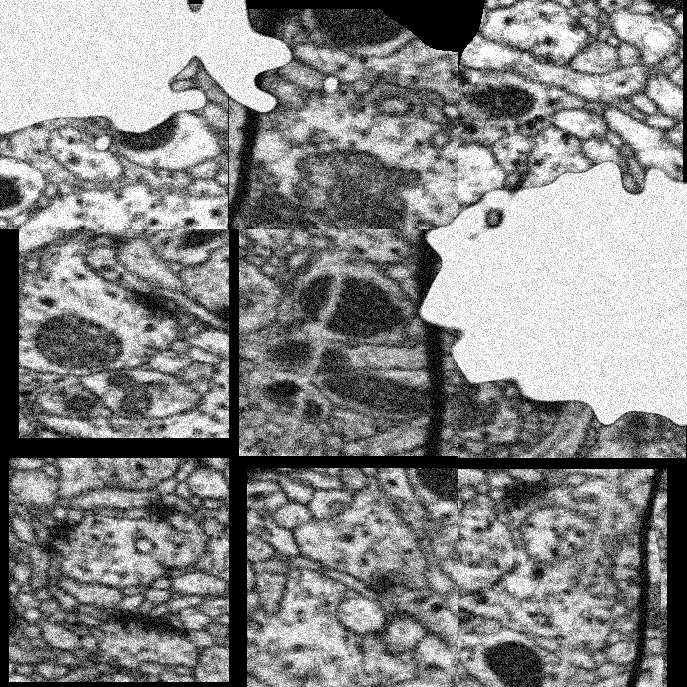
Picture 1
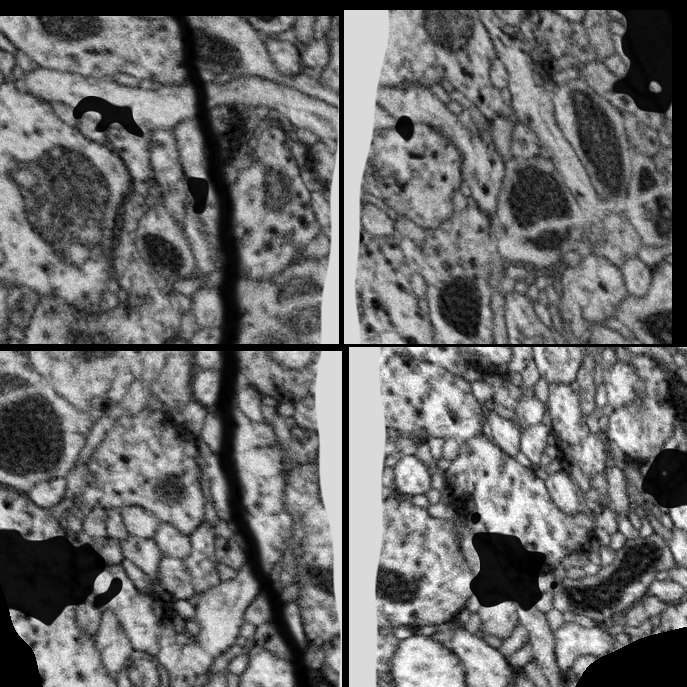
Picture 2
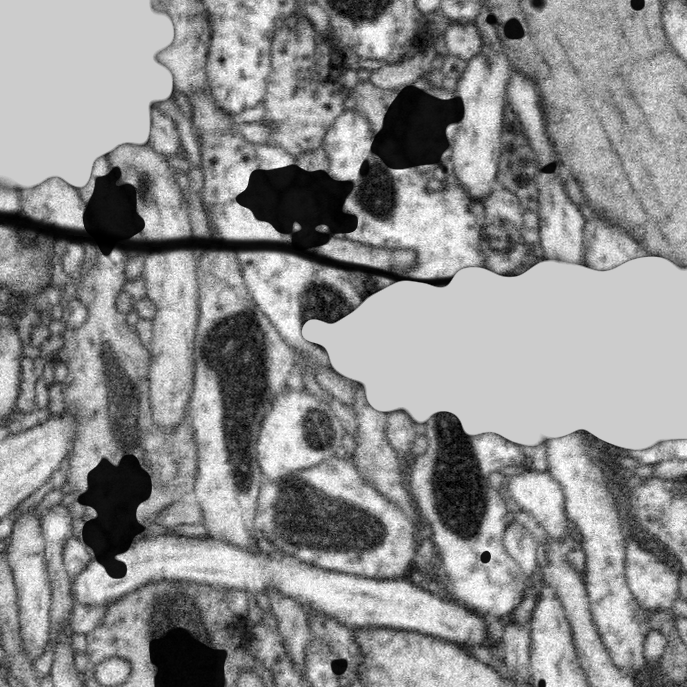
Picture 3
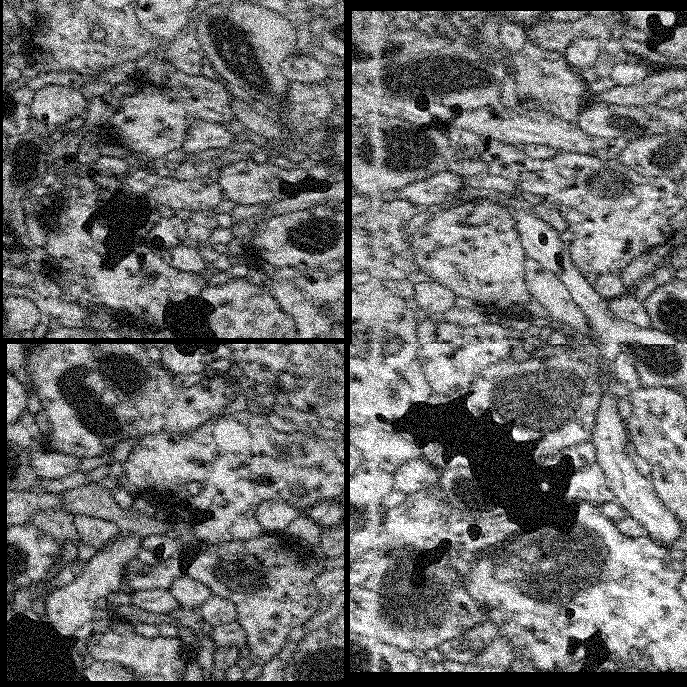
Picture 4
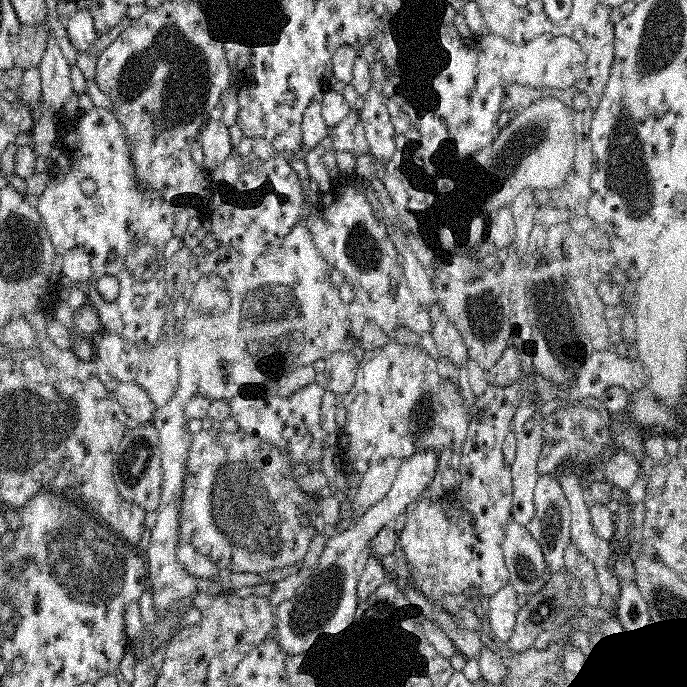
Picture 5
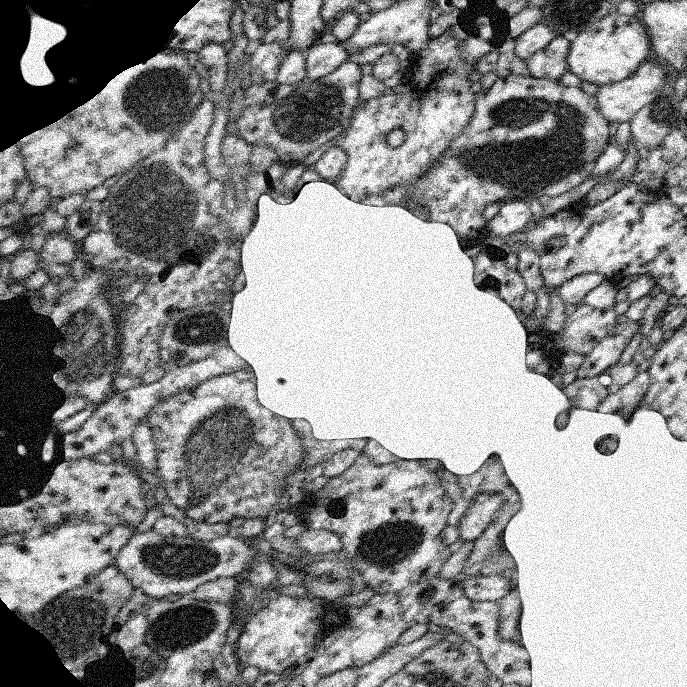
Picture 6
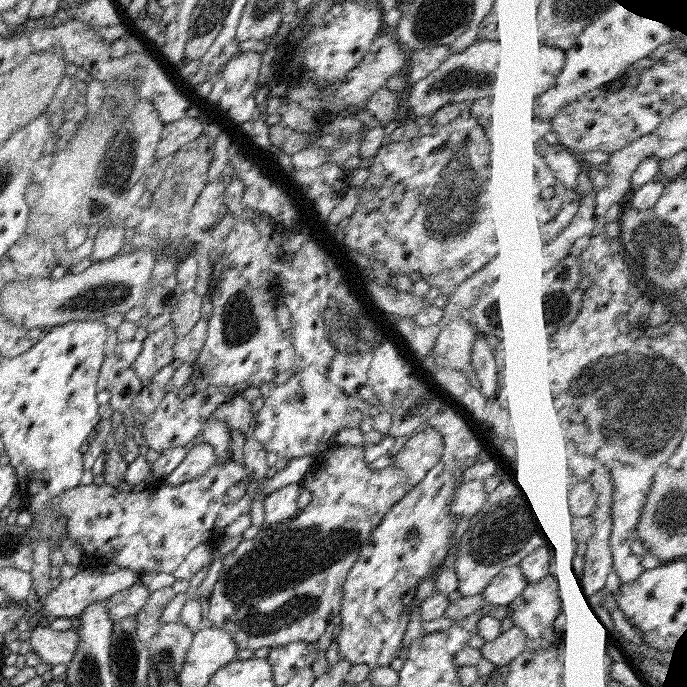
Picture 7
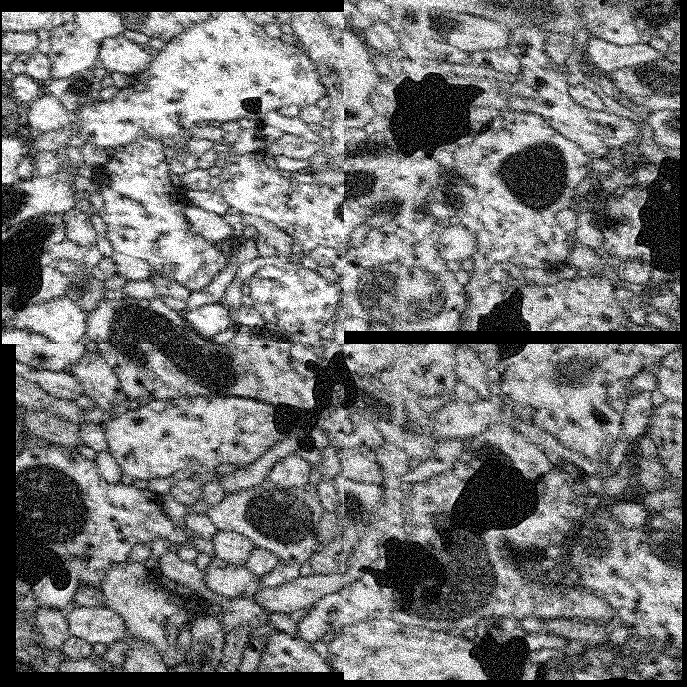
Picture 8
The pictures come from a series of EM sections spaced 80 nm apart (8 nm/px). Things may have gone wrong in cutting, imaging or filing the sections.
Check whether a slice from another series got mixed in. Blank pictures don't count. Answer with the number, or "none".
3

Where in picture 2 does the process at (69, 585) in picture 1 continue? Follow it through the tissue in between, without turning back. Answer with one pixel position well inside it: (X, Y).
(567, 498)

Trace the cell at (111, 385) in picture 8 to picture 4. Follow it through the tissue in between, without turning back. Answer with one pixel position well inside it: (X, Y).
(25, 434)

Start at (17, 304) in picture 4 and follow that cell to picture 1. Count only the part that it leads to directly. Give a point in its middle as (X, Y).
(33, 486)

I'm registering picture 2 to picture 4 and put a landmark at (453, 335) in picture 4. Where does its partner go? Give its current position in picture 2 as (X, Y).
(302, 223)

